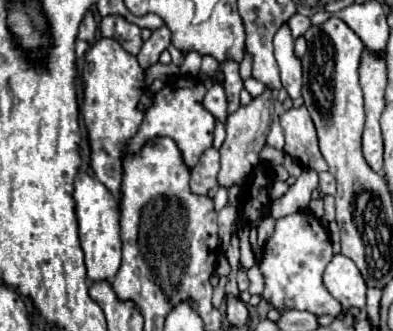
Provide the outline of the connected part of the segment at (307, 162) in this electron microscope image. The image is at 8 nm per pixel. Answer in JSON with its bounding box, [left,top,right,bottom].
[279,108,327,172]

